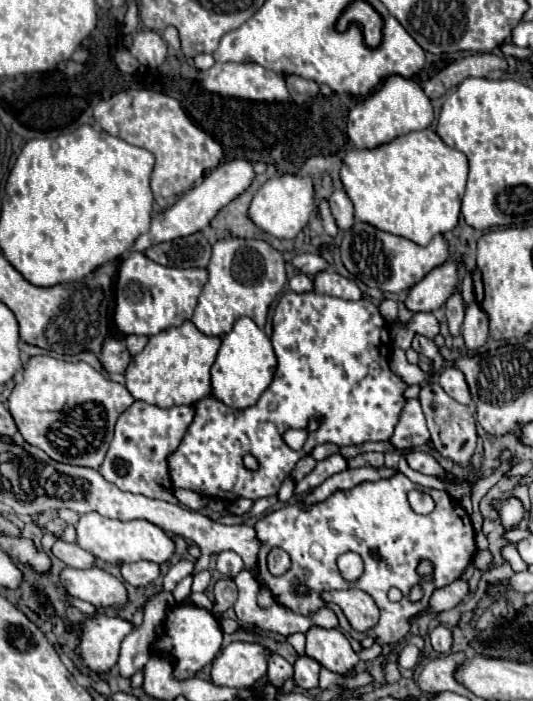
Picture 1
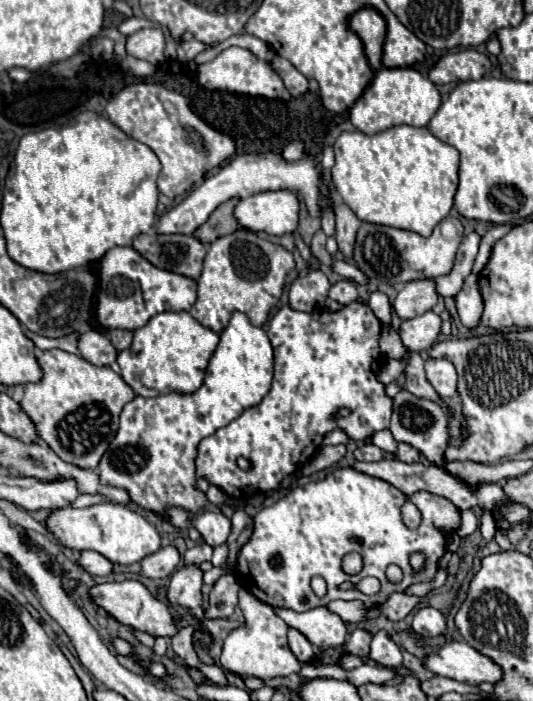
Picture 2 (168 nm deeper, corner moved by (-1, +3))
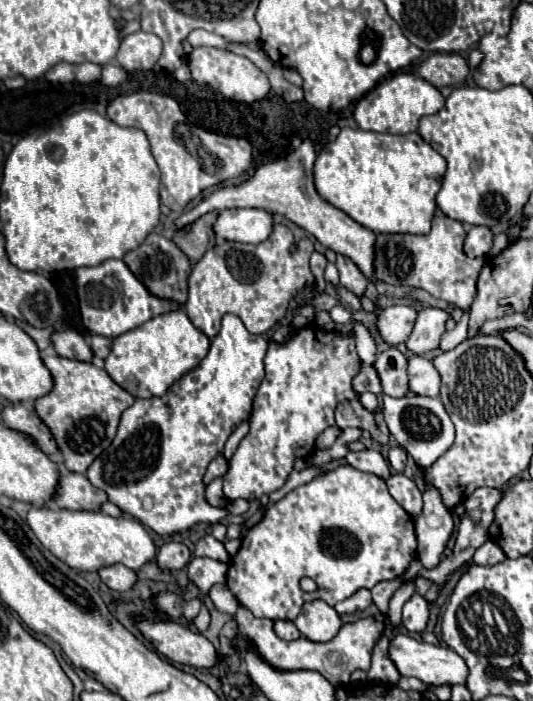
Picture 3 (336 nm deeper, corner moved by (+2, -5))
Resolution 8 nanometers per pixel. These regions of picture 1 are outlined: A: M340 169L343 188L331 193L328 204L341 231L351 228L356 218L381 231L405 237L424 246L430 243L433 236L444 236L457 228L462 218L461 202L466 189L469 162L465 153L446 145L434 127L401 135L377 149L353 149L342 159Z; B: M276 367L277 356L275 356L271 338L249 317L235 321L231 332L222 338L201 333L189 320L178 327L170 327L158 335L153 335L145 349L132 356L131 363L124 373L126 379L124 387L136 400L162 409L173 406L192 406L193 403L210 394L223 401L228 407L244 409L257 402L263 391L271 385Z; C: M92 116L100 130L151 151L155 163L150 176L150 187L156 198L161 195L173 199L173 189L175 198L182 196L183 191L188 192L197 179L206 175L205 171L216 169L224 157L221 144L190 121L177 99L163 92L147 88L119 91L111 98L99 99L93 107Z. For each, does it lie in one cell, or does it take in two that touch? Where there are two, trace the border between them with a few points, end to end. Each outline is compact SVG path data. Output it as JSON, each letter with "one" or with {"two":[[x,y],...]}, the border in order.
{"A":{"two":[[344,187],[346,195],[352,203],[354,217]]},"B":{"two":[[222,338],[216,352],[216,357],[210,366],[209,374],[212,393]]},"C":"one"}

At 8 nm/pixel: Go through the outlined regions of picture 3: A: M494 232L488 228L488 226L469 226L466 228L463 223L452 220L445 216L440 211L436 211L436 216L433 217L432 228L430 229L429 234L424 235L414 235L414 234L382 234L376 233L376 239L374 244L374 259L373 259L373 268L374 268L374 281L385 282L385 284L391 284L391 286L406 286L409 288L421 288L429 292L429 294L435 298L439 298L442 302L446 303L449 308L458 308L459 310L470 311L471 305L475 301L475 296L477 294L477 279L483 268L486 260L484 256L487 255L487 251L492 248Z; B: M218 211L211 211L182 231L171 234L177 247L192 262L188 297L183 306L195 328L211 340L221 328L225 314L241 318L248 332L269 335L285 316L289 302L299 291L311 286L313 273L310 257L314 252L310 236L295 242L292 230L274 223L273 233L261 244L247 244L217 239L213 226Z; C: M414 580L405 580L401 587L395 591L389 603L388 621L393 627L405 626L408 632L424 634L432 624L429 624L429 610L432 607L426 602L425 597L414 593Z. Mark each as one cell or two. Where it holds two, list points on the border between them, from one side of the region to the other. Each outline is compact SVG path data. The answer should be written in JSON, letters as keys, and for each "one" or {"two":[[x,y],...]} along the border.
{"A":{"two":[[467,228],[462,251],[468,257],[483,257]]},"B":{"two":[[217,239],[206,252],[193,264]]},"C":{"two":[[414,593],[402,606],[401,624]]}}

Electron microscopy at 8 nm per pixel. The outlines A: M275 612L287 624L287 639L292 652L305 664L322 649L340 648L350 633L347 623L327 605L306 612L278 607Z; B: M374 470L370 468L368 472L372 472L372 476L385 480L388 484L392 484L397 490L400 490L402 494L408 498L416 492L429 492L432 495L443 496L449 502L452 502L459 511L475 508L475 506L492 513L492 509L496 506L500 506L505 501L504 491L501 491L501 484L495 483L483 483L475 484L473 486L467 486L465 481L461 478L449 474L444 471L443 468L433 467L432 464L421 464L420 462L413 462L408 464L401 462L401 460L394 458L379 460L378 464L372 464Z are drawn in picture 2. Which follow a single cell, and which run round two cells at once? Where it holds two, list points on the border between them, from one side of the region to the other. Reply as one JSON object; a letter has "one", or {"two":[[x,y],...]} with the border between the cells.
{"A":{"two":[[287,627],[295,627],[318,651]]},"B":"one"}

